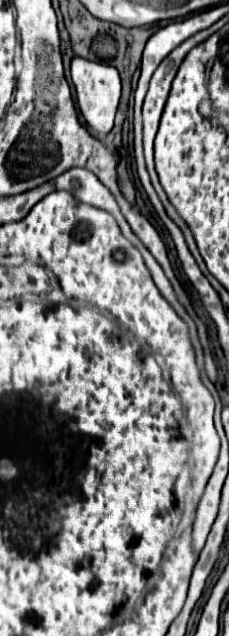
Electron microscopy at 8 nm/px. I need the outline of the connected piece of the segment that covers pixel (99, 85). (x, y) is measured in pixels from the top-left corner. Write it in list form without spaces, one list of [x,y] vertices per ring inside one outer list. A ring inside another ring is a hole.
[[[73,57],[71,61],[71,79],[77,91],[77,105],[81,115],[85,117],[87,125],[97,133],[97,135],[107,135],[113,127],[113,117],[119,105],[121,97],[121,79],[115,67],[107,63],[97,63],[97,61],[87,61],[81,57]]]

